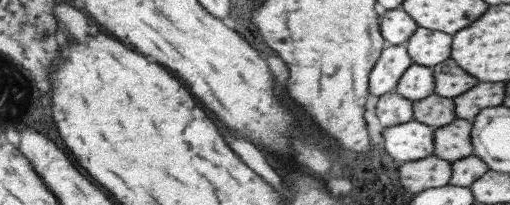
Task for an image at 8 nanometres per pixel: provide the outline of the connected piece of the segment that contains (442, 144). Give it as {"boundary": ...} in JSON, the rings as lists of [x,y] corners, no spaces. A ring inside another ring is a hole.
{"boundary":[[[455,119],[442,127],[434,127],[433,155],[449,163],[472,154],[470,130],[472,121]]]}

